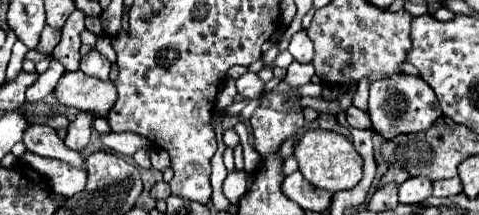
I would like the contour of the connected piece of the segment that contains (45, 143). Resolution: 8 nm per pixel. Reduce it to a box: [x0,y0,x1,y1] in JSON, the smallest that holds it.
[23,125,85,169]

